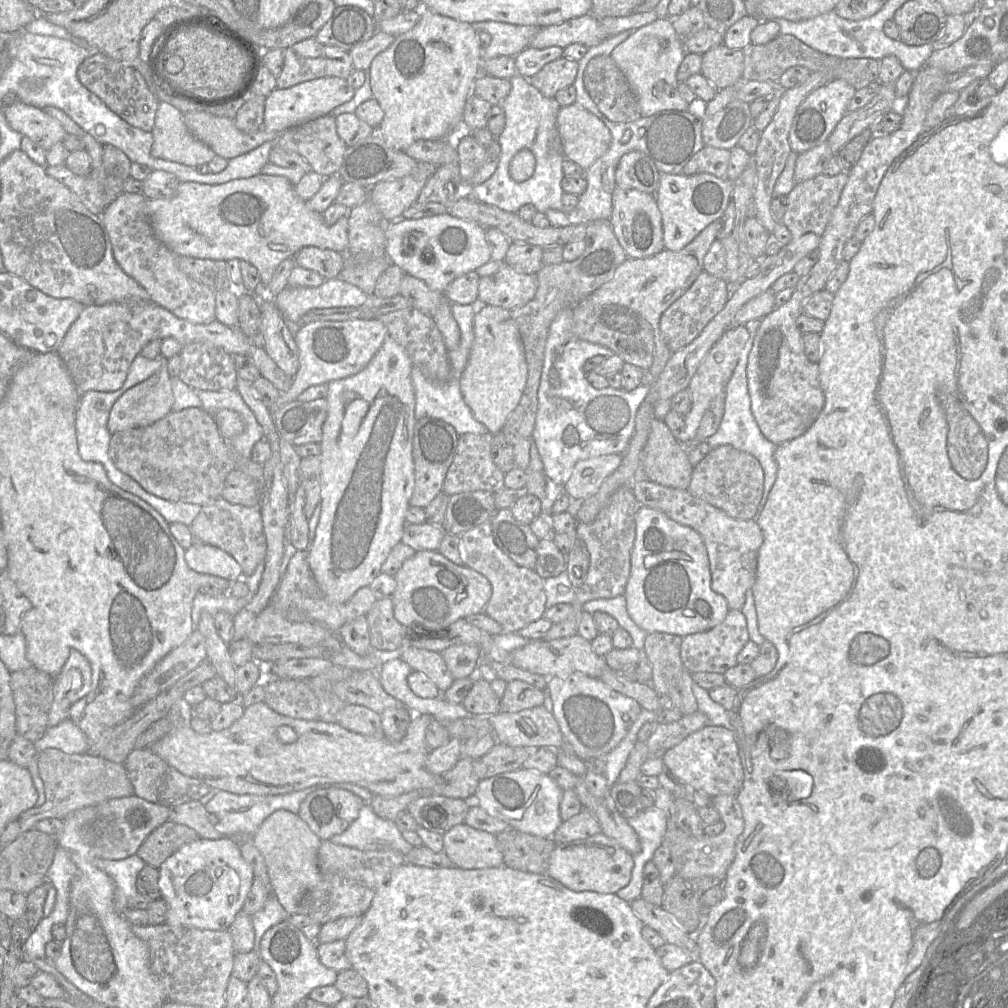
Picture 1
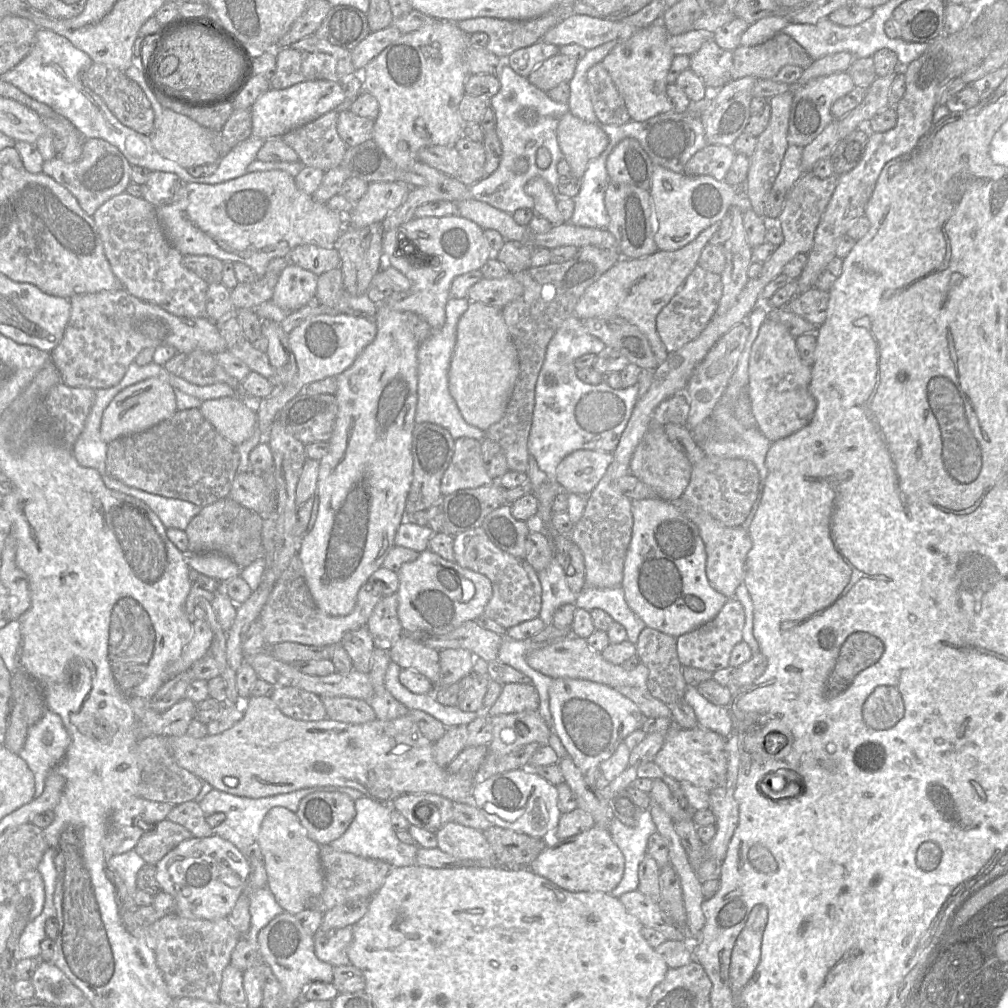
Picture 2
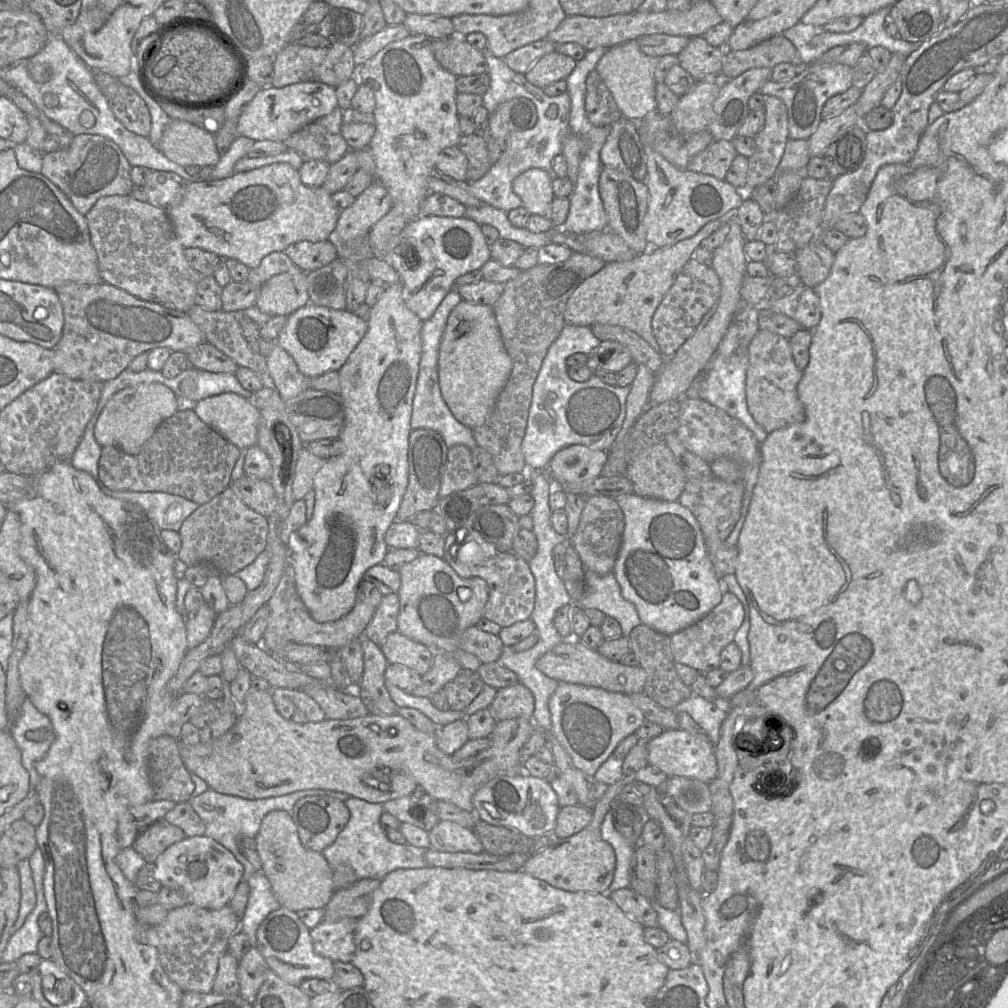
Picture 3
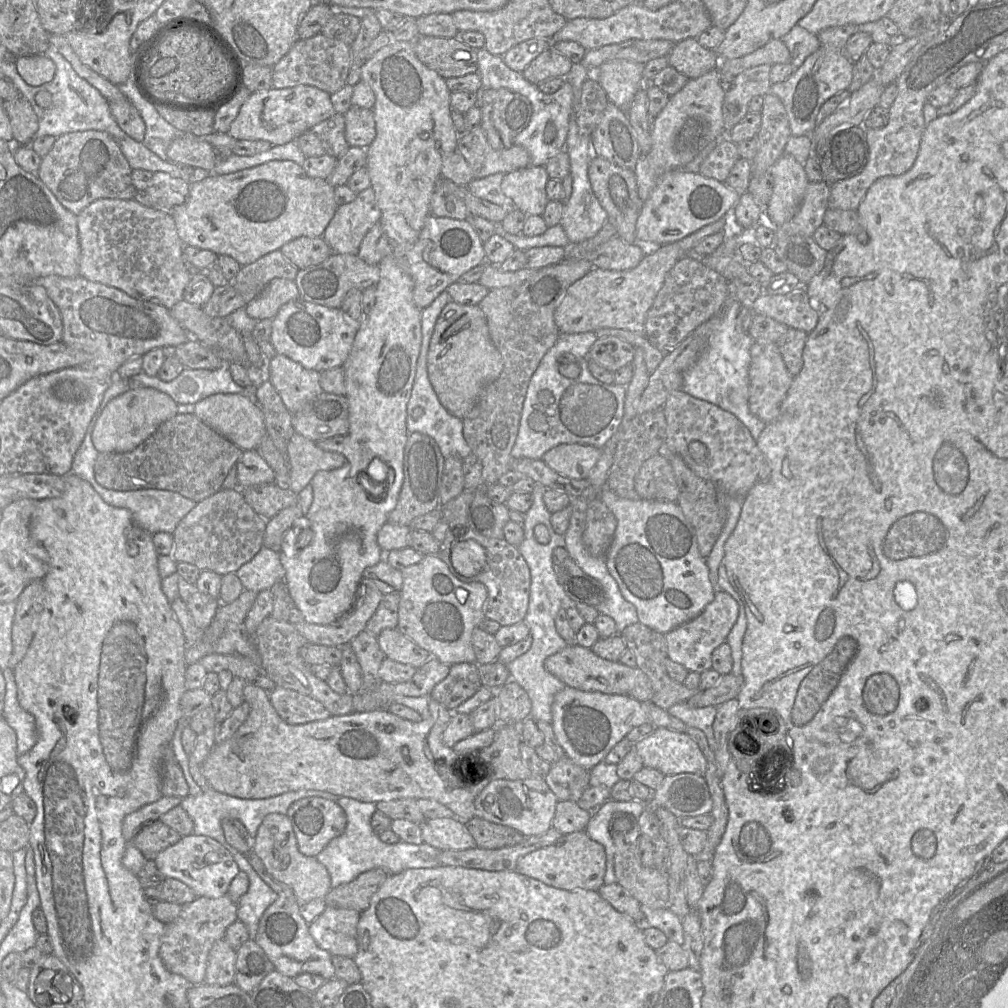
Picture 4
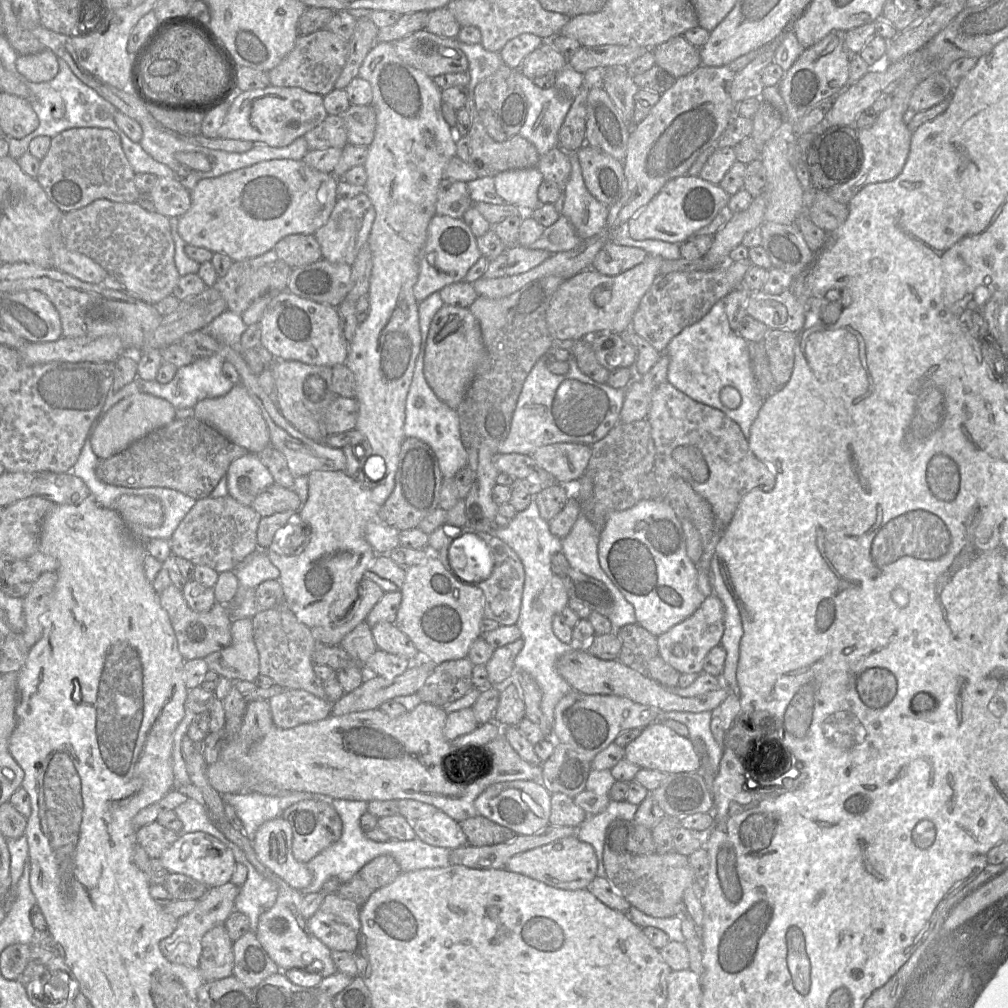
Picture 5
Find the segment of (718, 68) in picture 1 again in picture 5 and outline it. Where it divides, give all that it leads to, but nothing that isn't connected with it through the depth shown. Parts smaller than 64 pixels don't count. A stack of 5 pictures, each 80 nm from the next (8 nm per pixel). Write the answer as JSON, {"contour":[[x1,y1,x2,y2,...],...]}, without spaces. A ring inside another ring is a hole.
{"contour":[[675,36,651,49,655,65,675,78,688,75,701,63,700,48,692,45,683,36]]}

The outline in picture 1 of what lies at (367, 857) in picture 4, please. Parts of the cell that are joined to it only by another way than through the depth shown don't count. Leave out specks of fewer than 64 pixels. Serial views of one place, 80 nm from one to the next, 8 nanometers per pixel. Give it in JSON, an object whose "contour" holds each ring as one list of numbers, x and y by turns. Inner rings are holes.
{"contour":[[366,802,359,816,341,834,329,839,333,844,361,851,390,849,406,856,413,848,402,836,394,821,377,816]]}

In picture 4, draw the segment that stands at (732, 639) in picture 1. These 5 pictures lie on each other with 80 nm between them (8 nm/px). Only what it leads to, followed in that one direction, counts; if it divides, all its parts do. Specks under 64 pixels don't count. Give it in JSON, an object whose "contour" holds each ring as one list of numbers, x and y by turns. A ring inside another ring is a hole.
{"contour":[[716,589,714,599,694,619,665,634,668,658,688,671,702,673,712,668,712,653,722,643,737,621,739,606,728,593]]}

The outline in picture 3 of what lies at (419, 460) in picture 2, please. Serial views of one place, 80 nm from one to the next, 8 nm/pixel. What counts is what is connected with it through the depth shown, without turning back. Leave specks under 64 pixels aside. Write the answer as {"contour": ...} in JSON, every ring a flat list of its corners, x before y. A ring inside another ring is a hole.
{"contour":[[426,428,411,431,408,446,408,486,395,521,408,521,410,517,419,512,431,511,438,503,441,481,448,461,448,450,449,448,438,432]]}

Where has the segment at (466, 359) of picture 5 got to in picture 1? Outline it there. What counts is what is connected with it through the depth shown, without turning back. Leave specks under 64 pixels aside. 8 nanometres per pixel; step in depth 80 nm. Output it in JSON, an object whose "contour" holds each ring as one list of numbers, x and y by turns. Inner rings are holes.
{"contour":[[483,305,475,314,473,320,474,340,469,358,460,377,460,391,477,421,485,425,489,433,501,431,511,412,517,407,528,377,528,367,523,342,511,310,499,306]]}

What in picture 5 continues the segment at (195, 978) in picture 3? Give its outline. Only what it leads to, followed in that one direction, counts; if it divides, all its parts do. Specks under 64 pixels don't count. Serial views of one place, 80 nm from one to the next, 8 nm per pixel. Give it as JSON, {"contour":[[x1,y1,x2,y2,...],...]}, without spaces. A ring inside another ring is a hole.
{"contour":[[231,881,214,888,198,900,196,907,187,915,178,919,175,933,160,942,163,955,171,962,189,967,199,967,202,953,202,938,210,929,224,925,230,914,235,910,235,900,240,888]]}

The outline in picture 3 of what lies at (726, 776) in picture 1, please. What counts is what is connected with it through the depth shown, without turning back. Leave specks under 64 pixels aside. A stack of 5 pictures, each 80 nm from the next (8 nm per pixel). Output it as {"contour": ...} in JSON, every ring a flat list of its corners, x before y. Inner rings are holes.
{"contour":[[668,729,645,742,649,765,658,768,668,777,690,777,709,784,717,776,715,746,706,734,691,733,682,729]]}

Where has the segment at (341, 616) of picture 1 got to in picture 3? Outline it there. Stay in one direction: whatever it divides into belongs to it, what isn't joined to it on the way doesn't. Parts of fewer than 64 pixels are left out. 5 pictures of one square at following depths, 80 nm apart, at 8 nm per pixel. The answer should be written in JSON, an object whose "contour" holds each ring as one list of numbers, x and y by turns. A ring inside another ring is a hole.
{"contour":[[288,563,279,584,267,602,270,608,267,628,276,636,288,639,289,642,341,648,351,640,364,636,364,631,383,596,375,584,362,580,358,586,356,602,352,610,338,620,319,623,312,618,297,593,295,570,293,564]]}

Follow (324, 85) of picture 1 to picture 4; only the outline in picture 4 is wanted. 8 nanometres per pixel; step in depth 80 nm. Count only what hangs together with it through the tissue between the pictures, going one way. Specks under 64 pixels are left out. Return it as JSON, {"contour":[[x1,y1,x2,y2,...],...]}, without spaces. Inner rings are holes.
{"contour":[[309,85,252,92,231,123,228,135,236,140,265,140,273,146,286,144,336,113,330,95]]}

